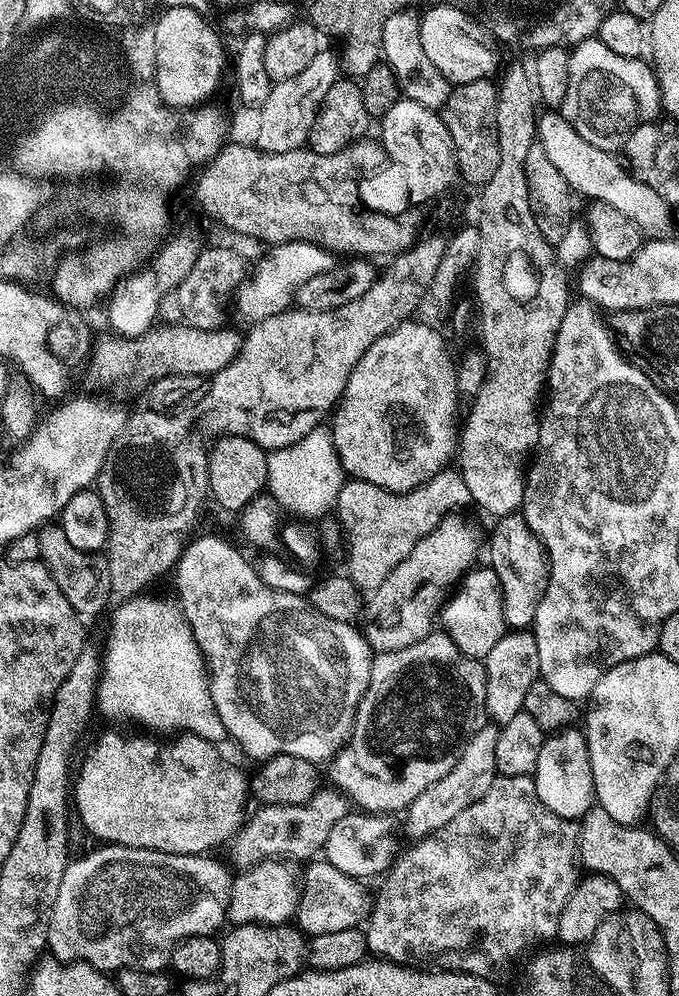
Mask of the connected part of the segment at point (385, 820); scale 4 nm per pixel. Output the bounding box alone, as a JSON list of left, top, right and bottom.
[322,810,401,878]

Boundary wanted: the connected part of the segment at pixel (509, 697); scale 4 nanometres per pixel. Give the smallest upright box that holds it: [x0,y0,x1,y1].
[482,630,540,725]

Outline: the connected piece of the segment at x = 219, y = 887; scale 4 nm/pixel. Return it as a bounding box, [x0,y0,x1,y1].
[47,843,233,974]

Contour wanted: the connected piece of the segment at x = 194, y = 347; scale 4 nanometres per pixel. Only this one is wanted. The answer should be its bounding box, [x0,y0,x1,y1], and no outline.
[88,323,243,396]

